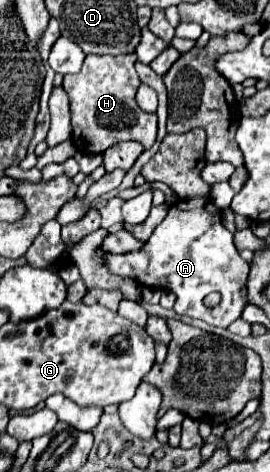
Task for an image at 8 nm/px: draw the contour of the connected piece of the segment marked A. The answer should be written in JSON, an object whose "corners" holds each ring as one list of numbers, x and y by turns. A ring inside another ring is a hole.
{"corners":[[196,196,170,206,168,216,138,252,116,256,104,254,102,250,96,252,106,260,110,272,122,278,132,278,140,286,172,290,176,294,174,312,180,316,190,316,204,320,210,326,228,328,240,318,244,306,248,304,242,296,242,288,248,282,250,264,242,260,234,248,233,233,222,226,220,210,214,206,210,196],[210,292,218,292,222,296,216,308,206,308,202,304,202,298]]}

